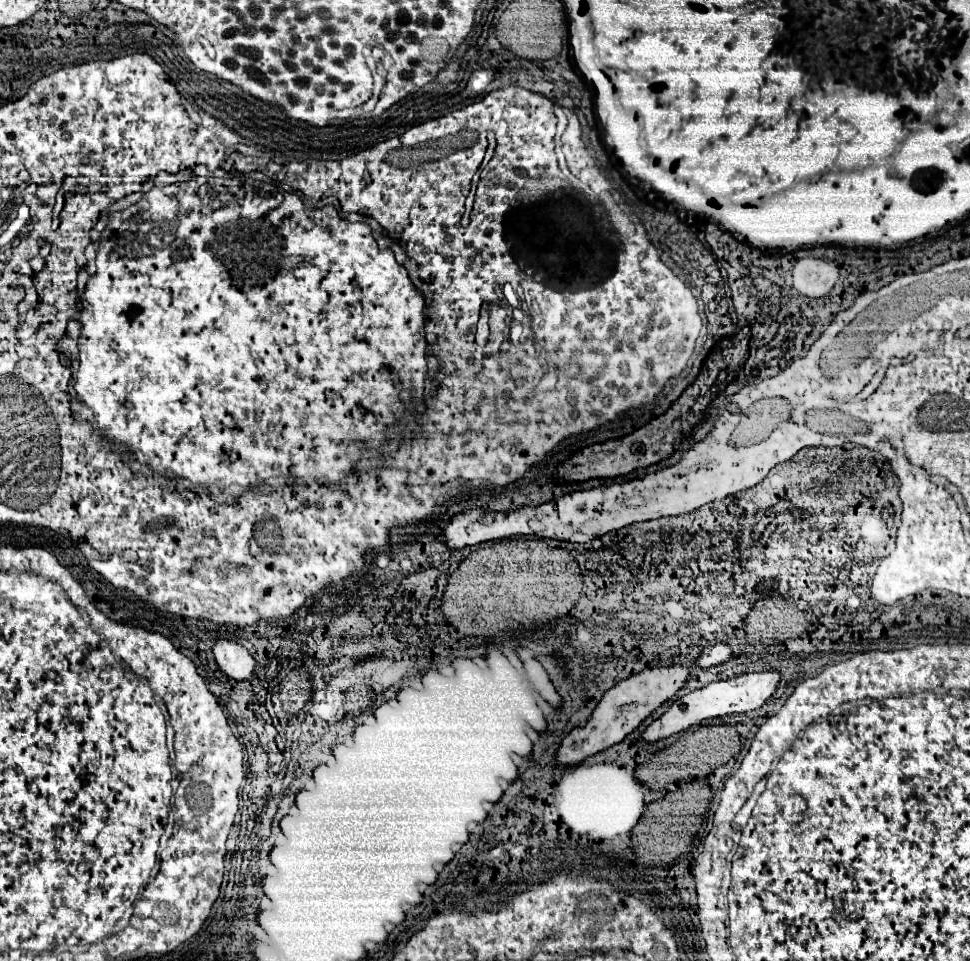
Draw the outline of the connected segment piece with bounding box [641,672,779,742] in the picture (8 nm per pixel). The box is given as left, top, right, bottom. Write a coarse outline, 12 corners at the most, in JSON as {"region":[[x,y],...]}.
{"region":[[751,672],[689,692],[641,734],[657,742],[705,718],[759,708],[777,672]]}

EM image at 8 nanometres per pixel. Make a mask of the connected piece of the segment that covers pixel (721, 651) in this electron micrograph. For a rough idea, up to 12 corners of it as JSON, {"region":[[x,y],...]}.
{"region":[[727,644],[705,648],[697,660],[701,668],[709,668],[731,658]]}

